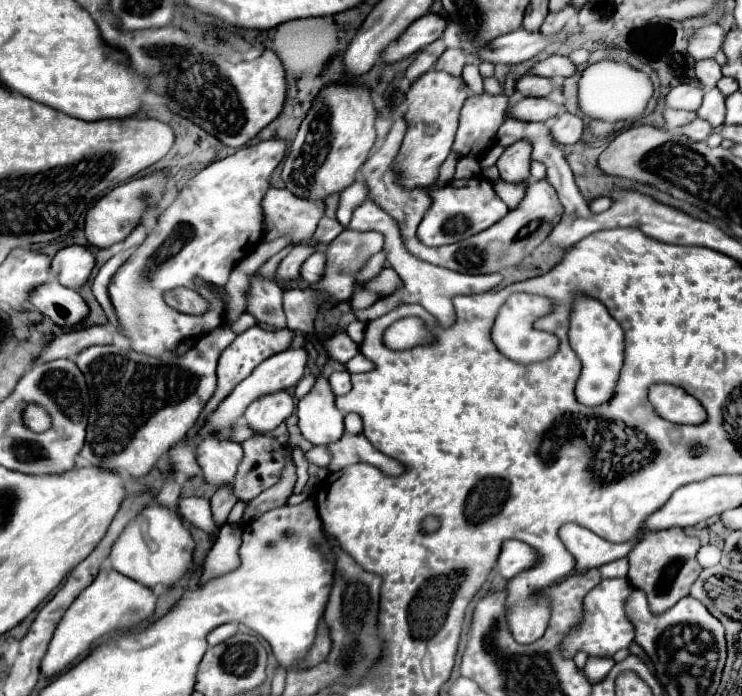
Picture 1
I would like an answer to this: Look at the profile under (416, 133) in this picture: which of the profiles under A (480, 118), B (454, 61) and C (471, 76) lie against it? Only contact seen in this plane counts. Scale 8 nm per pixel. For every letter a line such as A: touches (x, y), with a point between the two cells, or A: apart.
A: touches (458, 121)
B: touches (447, 72)
C: touches (466, 85)

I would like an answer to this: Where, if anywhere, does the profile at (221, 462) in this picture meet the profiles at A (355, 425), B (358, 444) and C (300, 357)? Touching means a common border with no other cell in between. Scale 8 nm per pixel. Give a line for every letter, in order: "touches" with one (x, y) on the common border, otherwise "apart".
A: apart
B: apart
C: touches (210, 432)

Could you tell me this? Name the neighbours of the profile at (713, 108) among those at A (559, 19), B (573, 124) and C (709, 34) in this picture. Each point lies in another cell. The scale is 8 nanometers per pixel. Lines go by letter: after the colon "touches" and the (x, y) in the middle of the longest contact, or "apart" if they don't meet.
A: apart
B: apart
C: apart

